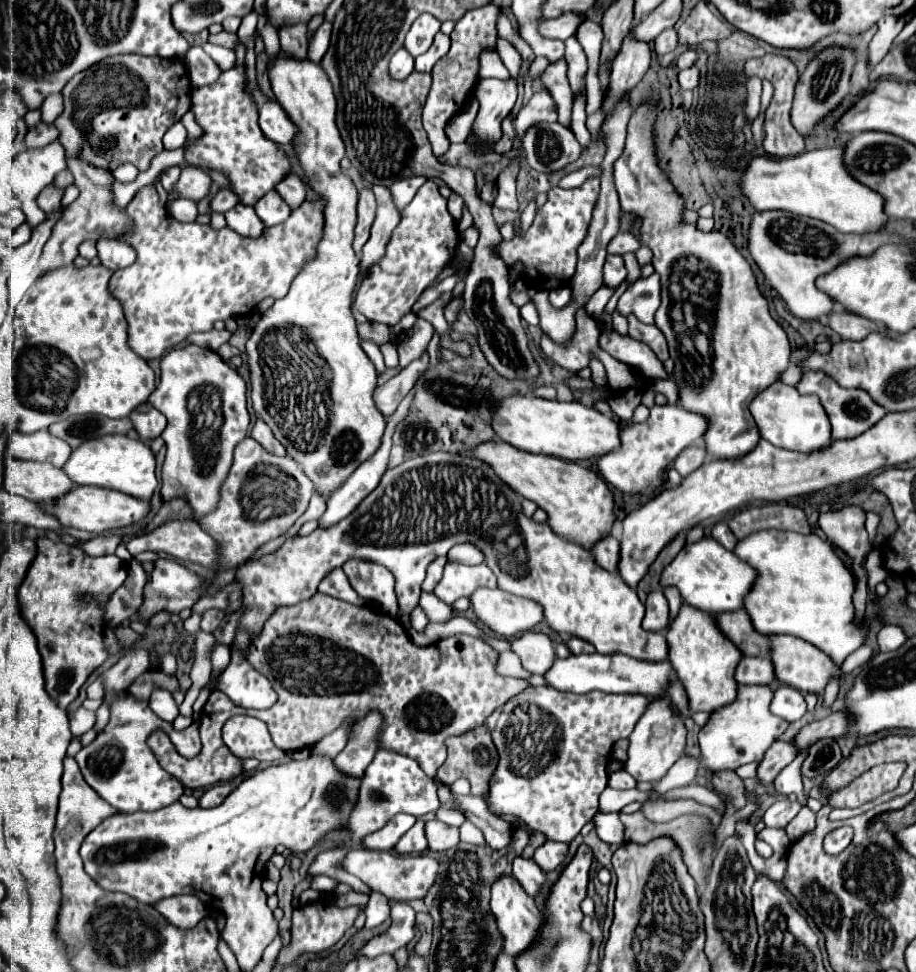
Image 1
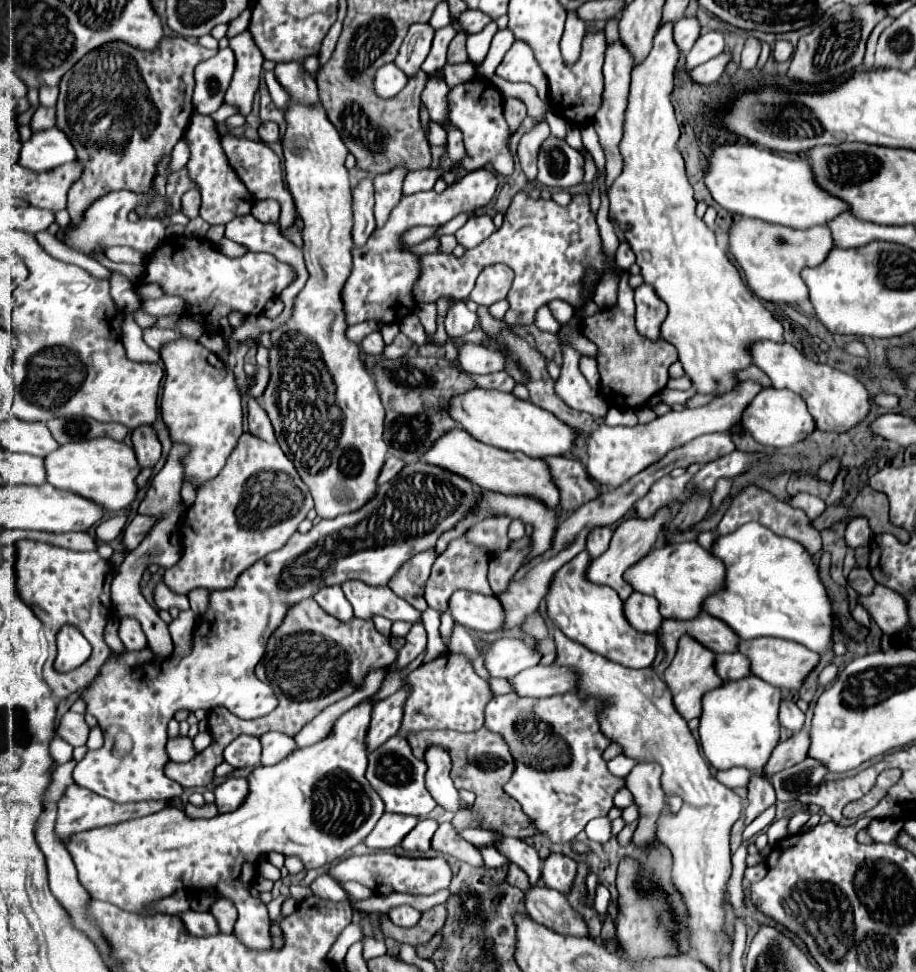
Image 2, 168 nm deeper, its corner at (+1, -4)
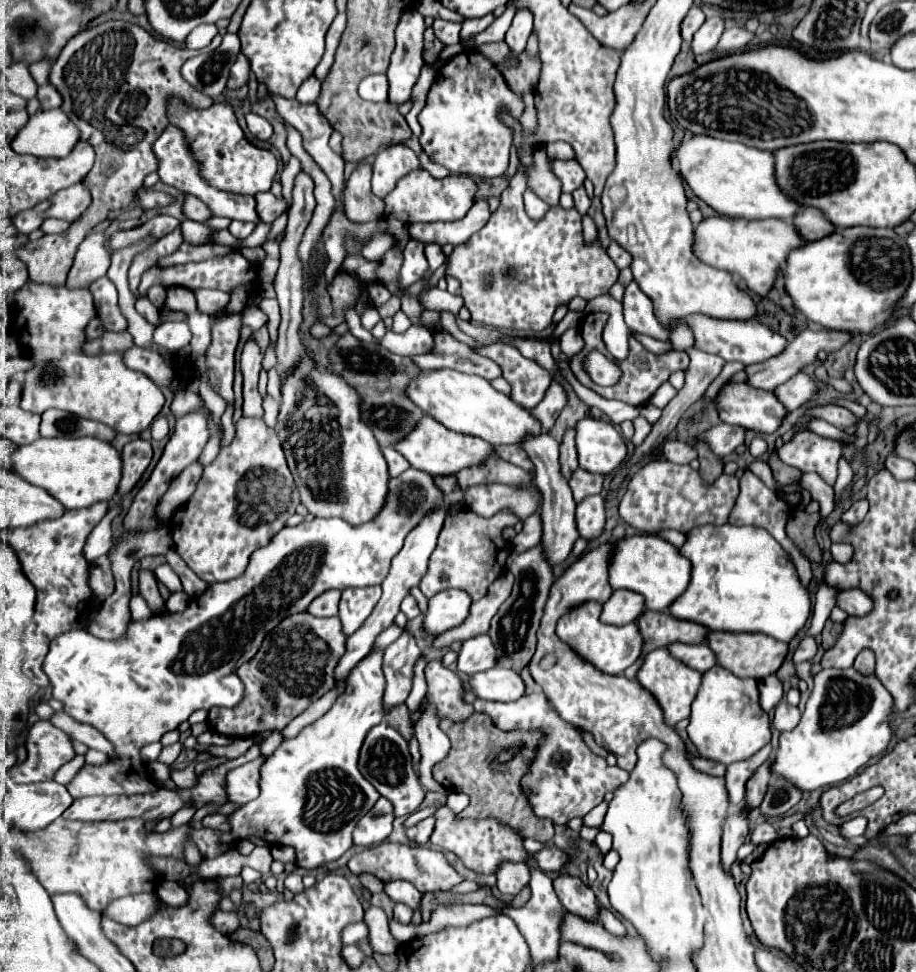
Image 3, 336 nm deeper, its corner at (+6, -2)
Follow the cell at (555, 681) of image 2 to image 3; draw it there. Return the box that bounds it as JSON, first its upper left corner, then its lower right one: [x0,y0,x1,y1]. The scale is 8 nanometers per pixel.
[469,667,527,701]

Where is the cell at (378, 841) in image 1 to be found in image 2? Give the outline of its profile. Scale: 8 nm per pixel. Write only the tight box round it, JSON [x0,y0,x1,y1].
[364,813,418,849]

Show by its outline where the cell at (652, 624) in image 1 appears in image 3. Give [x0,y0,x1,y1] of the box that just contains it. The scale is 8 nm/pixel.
[601,589,645,625]

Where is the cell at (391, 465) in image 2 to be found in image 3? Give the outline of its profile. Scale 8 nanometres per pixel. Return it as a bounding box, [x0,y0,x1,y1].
[383,449,409,477]

